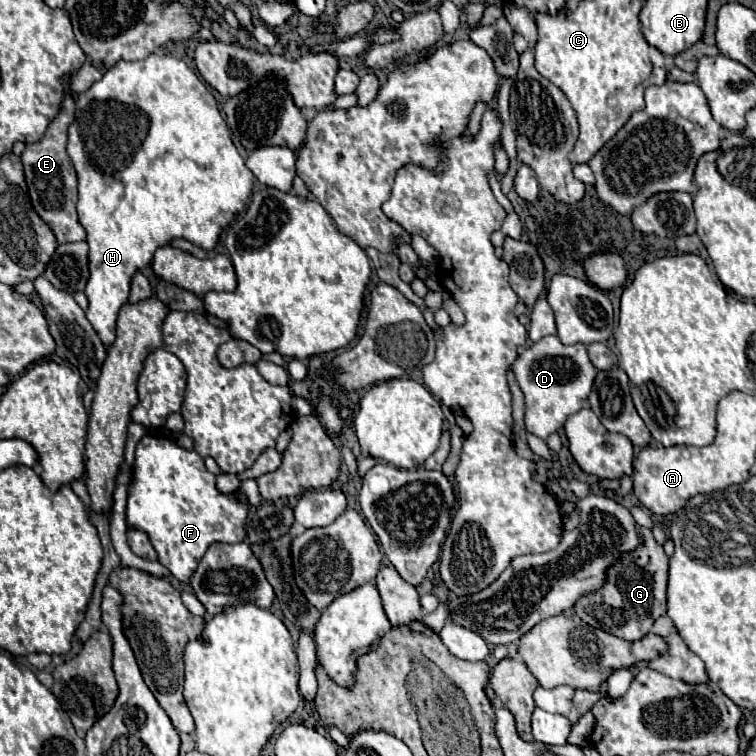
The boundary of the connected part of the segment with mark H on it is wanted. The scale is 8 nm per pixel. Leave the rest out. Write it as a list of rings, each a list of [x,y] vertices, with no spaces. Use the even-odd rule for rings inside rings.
[[[151,54],[139,62],[119,62],[113,68],[109,68],[103,74],[103,78],[99,82],[95,82],[87,92],[79,94],[75,120],[69,126],[67,152],[69,152],[69,158],[77,170],[77,176],[79,176],[77,212],[79,212],[81,226],[87,230],[87,244],[89,244],[89,272],[91,272],[91,276],[89,276],[89,282],[85,286],[85,296],[89,300],[87,320],[95,328],[99,340],[103,340],[105,348],[109,348],[115,340],[115,320],[117,320],[119,308],[129,298],[129,284],[131,284],[133,274],[139,268],[149,266],[155,250],[159,246],[169,244],[173,238],[185,238],[203,250],[213,250],[217,240],[219,240],[221,230],[231,222],[237,212],[241,212],[249,204],[251,190],[253,190],[253,172],[245,166],[245,160],[239,156],[235,144],[231,142],[229,128],[227,128],[225,120],[221,118],[221,112],[217,108],[217,100],[207,90],[207,86],[199,80],[199,76],[183,60],[179,60],[175,56],[163,56],[163,54]]]

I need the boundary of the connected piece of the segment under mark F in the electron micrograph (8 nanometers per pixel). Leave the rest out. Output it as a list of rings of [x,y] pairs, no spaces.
[[[147,434],[139,440],[133,464],[133,476],[127,490],[127,528],[141,530],[149,536],[159,562],[169,568],[169,572],[183,584],[189,584],[189,576],[195,572],[205,550],[213,542],[243,542],[245,540],[245,520],[249,514],[249,504],[233,500],[231,494],[219,494],[215,488],[215,476],[207,472],[203,458],[195,450],[185,450],[173,440],[163,436]]]

